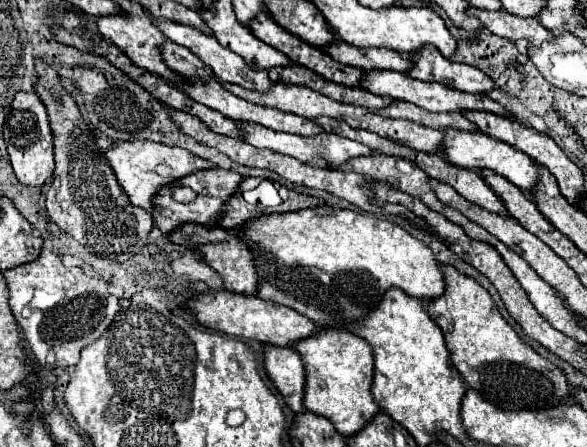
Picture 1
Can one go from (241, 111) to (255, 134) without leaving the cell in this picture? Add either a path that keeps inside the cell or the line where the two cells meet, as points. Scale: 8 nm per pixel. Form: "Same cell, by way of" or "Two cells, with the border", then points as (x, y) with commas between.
Two cells, with the border (238, 123), (261, 124), (272, 130), (289, 132), (290, 134), (305, 137), (318, 136), (318, 134), (323, 134), (325, 131)

